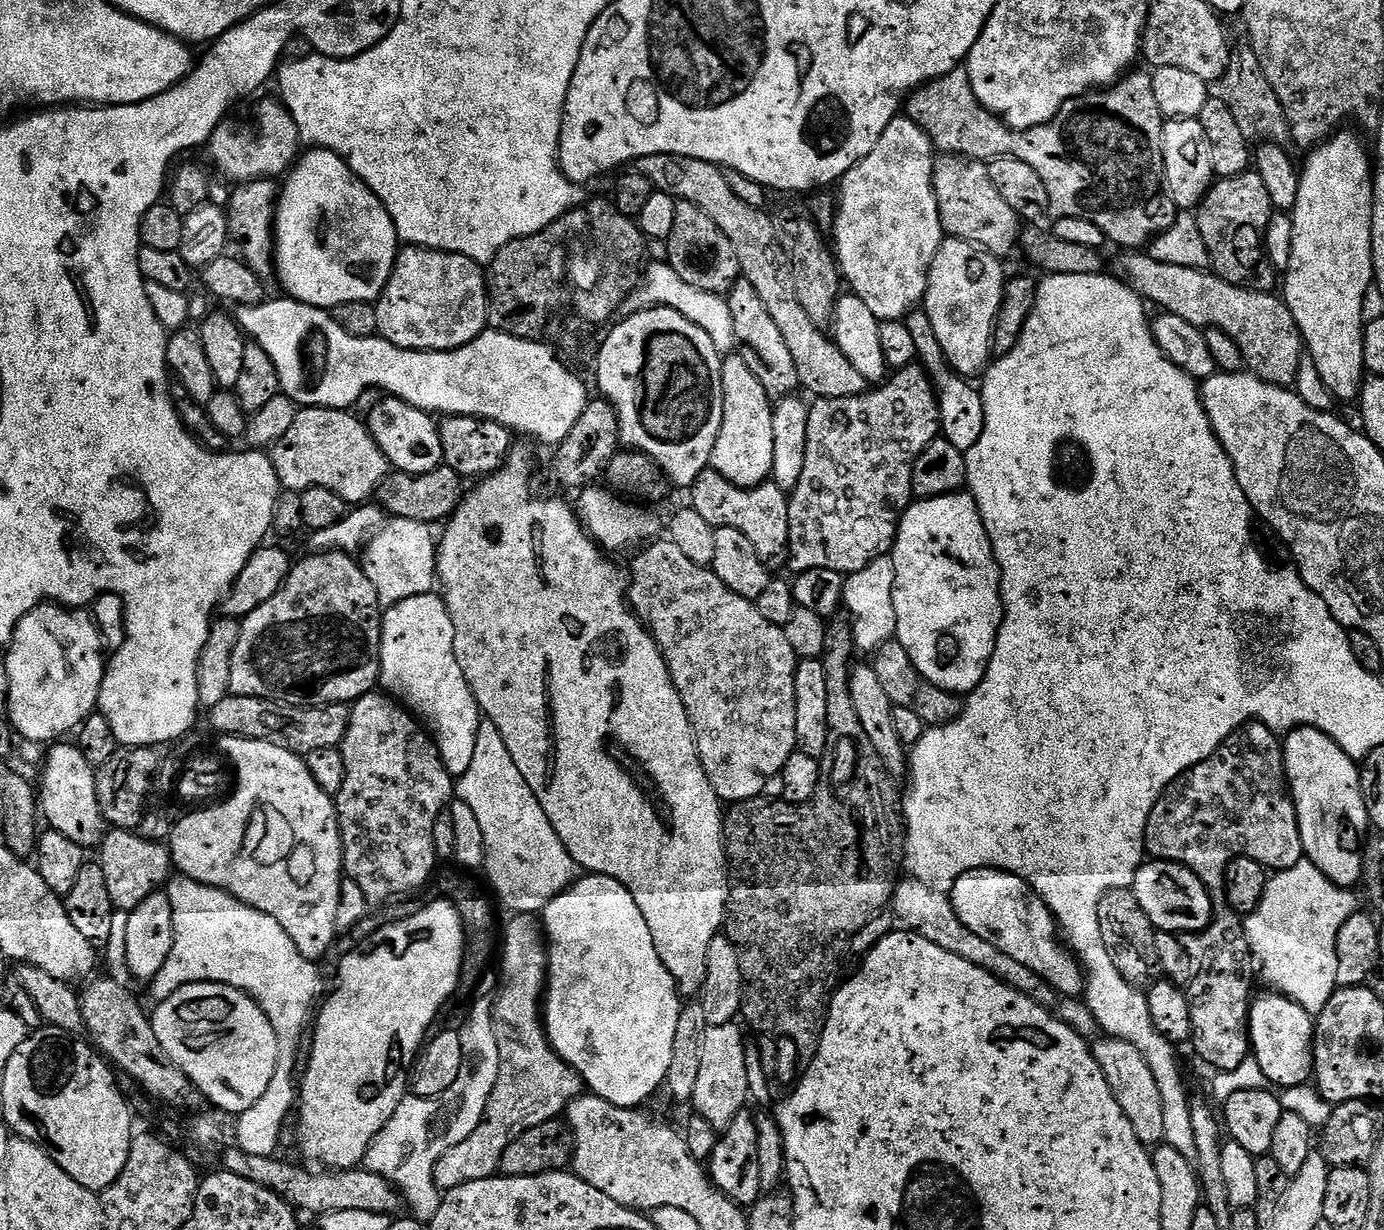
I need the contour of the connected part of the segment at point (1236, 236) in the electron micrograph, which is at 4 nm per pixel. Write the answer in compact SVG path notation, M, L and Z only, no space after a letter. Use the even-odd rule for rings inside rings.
M1254 170L1231 176L1225 180L1217 179L1194 212L1198 230L1202 230L1202 238L1206 241L1206 250L1210 250L1211 271L1239 288L1255 292L1272 292L1275 284L1276 287L1278 284L1278 272L1268 260L1264 249L1264 239L1273 214L1270 194L1266 194L1266 185L1262 183L1262 178Z

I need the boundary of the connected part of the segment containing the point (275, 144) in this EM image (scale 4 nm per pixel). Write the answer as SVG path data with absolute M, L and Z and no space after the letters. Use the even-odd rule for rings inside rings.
M279 99L264 100L257 106L256 128L255 136L252 132L235 128L231 122L225 122L217 126L208 139L206 151L213 166L220 168L221 174L229 176L232 182L283 177L301 155L298 126L294 126L294 118Z

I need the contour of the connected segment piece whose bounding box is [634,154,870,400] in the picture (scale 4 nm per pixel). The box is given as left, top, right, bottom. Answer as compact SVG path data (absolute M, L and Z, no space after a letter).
M650 154L635 161L634 170L642 174L642 178L646 178L655 191L670 194L677 202L685 200L698 206L702 214L706 214L706 218L710 218L710 222L714 222L714 226L730 238L730 246L734 246L734 254L738 254L741 277L752 283L754 290L758 290L758 298L762 298L770 318L777 323L794 357L794 366L798 366L800 386L805 393L813 392L813 397L833 400L854 398L869 391L870 381L858 374L850 358L846 358L846 354L842 354L836 345L835 339L825 329L814 326L806 310L802 310L802 302L798 302L798 294L794 290L794 274L790 270L786 250L782 250L778 234L774 234L772 216L764 208L742 202L742 198L730 190L730 182L726 182L724 169L720 165L678 154Z

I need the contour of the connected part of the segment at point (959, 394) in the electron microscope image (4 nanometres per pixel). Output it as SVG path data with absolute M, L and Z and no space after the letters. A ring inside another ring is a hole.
M922 308L908 314L905 319L907 330L913 337L917 359L932 380L936 388L936 396L939 398L941 435L952 446L967 453L978 442L985 432L985 404L983 393L976 389L965 377L953 372L950 363L945 357L941 343L935 337L934 326L930 318Z

